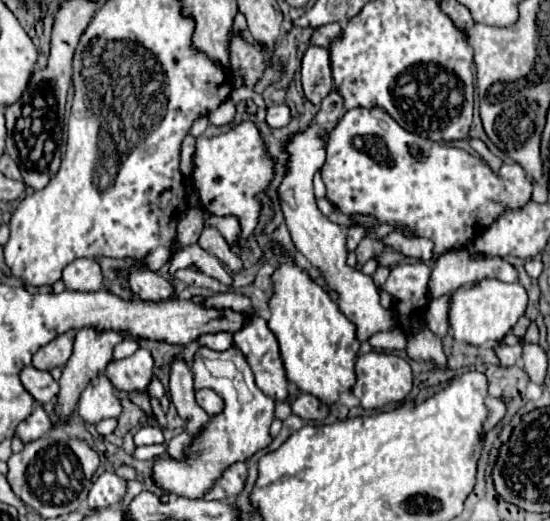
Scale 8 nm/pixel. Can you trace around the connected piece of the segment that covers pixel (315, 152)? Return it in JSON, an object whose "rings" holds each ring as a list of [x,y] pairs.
{"rings":[[[331,92],[321,102],[319,108],[321,110],[317,112],[313,124],[303,134],[297,134],[295,138],[291,138],[287,144],[287,152],[289,152],[291,160],[289,160],[287,176],[285,176],[283,184],[279,186],[279,198],[281,198],[281,208],[283,208],[285,222],[289,226],[295,248],[323,274],[329,290],[337,292],[339,310],[357,326],[357,336],[361,342],[365,342],[377,332],[397,330],[399,322],[397,322],[393,310],[387,310],[381,306],[379,292],[377,292],[377,286],[373,284],[373,278],[347,264],[347,248],[345,248],[347,228],[329,222],[315,204],[313,174],[325,162],[325,144],[321,140],[321,134],[331,132],[333,126],[337,124],[337,120],[343,116],[343,100],[339,100],[339,96],[335,96],[335,92]]]}

